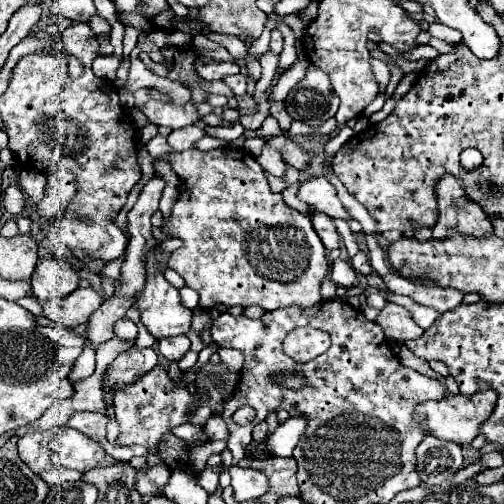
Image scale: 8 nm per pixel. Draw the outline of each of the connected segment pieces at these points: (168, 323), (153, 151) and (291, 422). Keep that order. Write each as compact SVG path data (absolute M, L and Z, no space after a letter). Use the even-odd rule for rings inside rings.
M156 240L154 248L148 252L146 256L146 284L144 290L132 298L132 308L136 308L140 312L140 322L148 328L148 332L154 338L166 338L166 336L178 336L178 334L186 334L190 330L190 320L192 320L192 310L184 308L180 304L180 296L178 290L164 278L164 272L160 268L160 264L156 262L156 252L160 248L160 242Z
M156 136L156 138L152 138L150 142L148 142L148 151L152 157L153 163L155 162L156 156L162 156L162 154L166 154L170 148L168 148L168 144L166 144L166 138L164 136ZM162 144L162 146L160 146Z
M290 416L288 420L280 422L278 428L268 436L266 448L274 456L292 456L300 436L306 432L308 418L306 416Z

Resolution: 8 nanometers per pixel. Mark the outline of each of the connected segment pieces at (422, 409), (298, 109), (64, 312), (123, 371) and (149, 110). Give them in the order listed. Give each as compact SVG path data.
M482 390L482 392L472 394L472 396L464 396L464 394L452 396L450 394L444 400L420 404L416 408L416 418L426 420L428 434L432 434L432 436L452 440L456 444L470 444L480 434L480 422L488 420L488 416L494 412L496 400L498 400L498 396L492 390Z
M314 64L306 68L306 76L290 90L286 98L288 114L308 126L320 126L332 118L338 110L338 104L340 100L336 92L332 92L328 74Z
M92 286L78 288L76 292L68 294L62 300L48 300L42 304L46 318L68 328L86 324L88 316L98 308L100 308L100 294Z
M130 348L122 352L110 366L108 366L108 384L130 384L138 380L144 372L158 364L158 356L152 348L136 350Z
M150 100L142 104L142 112L152 120L154 124L164 124L170 128L184 128L188 124L194 124L200 116L196 112L196 104L186 102L182 106L176 106L172 102L162 102L162 100Z

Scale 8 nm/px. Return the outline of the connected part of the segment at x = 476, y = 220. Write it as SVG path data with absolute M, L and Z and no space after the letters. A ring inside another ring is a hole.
M444 174L436 182L438 200L438 222L432 228L434 238L444 238L450 232L480 236L492 234L492 224L486 220L486 212L468 200L464 184L452 174Z

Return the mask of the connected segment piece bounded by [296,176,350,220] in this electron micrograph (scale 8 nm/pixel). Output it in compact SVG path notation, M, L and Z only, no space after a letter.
M312 176L306 182L300 182L296 196L318 212L324 212L332 218L350 220L350 214L344 210L336 196L336 188L324 176Z

